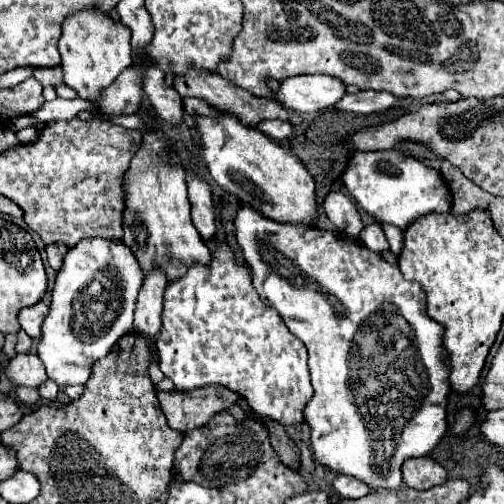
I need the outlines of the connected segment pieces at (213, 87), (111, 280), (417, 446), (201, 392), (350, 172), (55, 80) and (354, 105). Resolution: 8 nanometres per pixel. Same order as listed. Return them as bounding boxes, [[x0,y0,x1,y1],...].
[[174,68,300,126],[38,238,142,386],[234,208,450,490],[158,386,238,432],[342,150,452,230],[34,66,64,86],[336,90,402,114]]

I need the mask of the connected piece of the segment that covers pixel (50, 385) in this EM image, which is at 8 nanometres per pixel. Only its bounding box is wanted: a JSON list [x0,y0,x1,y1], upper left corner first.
[38,380,58,400]

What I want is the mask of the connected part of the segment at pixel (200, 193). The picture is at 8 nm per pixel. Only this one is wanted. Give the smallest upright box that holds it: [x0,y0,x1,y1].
[188,176,216,238]

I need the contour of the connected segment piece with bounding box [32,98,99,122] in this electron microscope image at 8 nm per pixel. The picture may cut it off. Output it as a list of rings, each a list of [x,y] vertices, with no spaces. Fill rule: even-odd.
[[[56,98],[52,102],[46,102],[46,106],[38,112],[34,112],[32,116],[44,122],[52,122],[52,120],[68,120],[68,118],[76,118],[76,114],[80,110],[88,110],[94,116],[98,116],[98,109],[89,101],[80,100],[64,100],[64,98]]]

